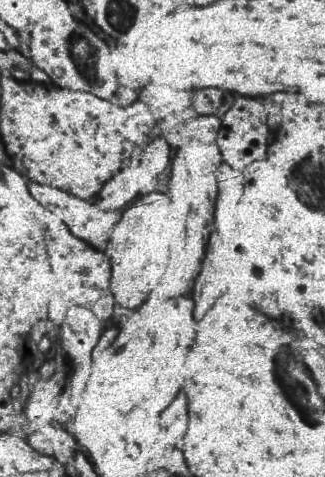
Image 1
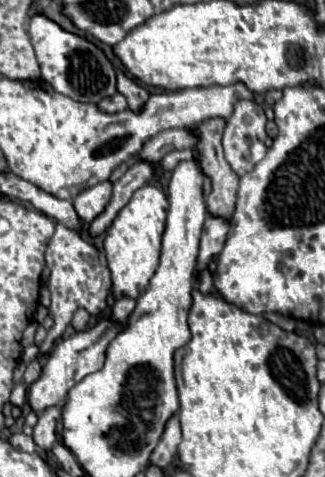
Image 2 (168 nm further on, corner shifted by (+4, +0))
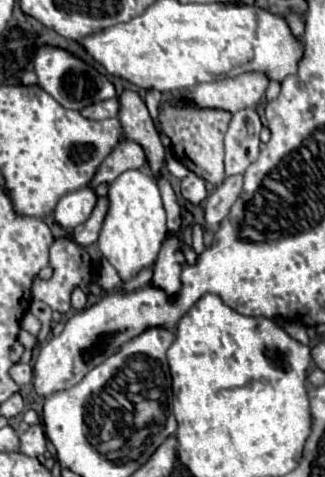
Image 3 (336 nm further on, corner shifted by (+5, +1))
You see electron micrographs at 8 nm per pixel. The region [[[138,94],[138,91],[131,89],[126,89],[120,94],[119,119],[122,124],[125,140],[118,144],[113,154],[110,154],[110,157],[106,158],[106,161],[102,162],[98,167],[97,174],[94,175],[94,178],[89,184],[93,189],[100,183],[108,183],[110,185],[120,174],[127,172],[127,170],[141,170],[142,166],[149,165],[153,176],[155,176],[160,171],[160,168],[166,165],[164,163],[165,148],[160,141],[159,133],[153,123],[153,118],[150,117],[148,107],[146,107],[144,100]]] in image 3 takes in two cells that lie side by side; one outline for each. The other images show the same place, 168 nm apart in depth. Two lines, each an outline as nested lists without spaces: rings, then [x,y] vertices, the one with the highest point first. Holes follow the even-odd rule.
[[[124,90],[120,94],[119,119],[124,131],[125,140],[132,140],[145,147],[149,159],[149,167],[153,176],[163,168],[165,148],[160,141],[159,133],[150,117],[148,107],[144,100],[138,95],[138,91]]]
[[[123,140],[116,146],[113,154],[110,154],[110,157],[106,158],[106,161],[98,167],[97,174],[94,175],[89,185],[93,189],[100,183],[110,185],[120,174],[127,172],[127,170],[141,170],[145,165],[149,165],[145,147],[132,142],[132,140]]]

